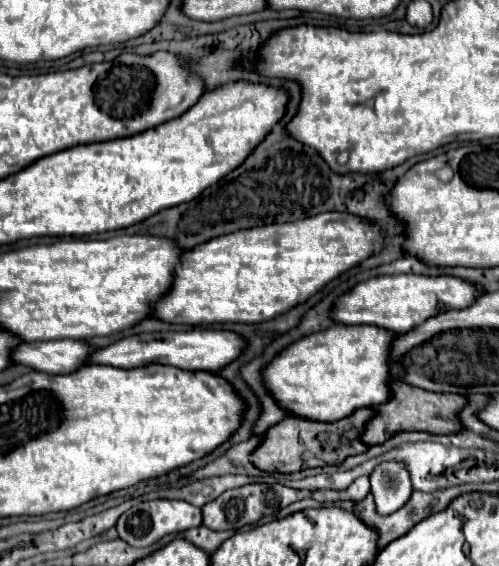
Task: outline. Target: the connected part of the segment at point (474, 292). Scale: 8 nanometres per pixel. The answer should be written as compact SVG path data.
M404 273L404 275L384 275L368 279L360 285L356 285L350 293L342 295L332 311L332 317L344 325L378 325L396 333L408 333L408 329L414 329L416 325L422 325L428 317L434 317L436 313L448 311L448 309L466 309L482 295L482 287L454 277L454 275L416 275L416 273Z

